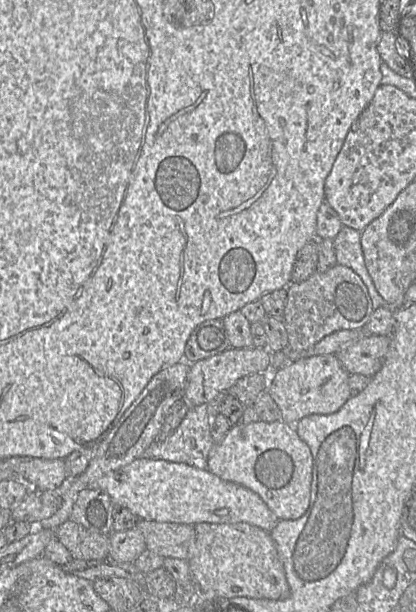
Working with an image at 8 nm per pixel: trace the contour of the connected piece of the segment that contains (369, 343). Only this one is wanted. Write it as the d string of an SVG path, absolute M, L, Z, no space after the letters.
M365 335L336 357L349 374L372 377L381 369L389 344L390 336Z

